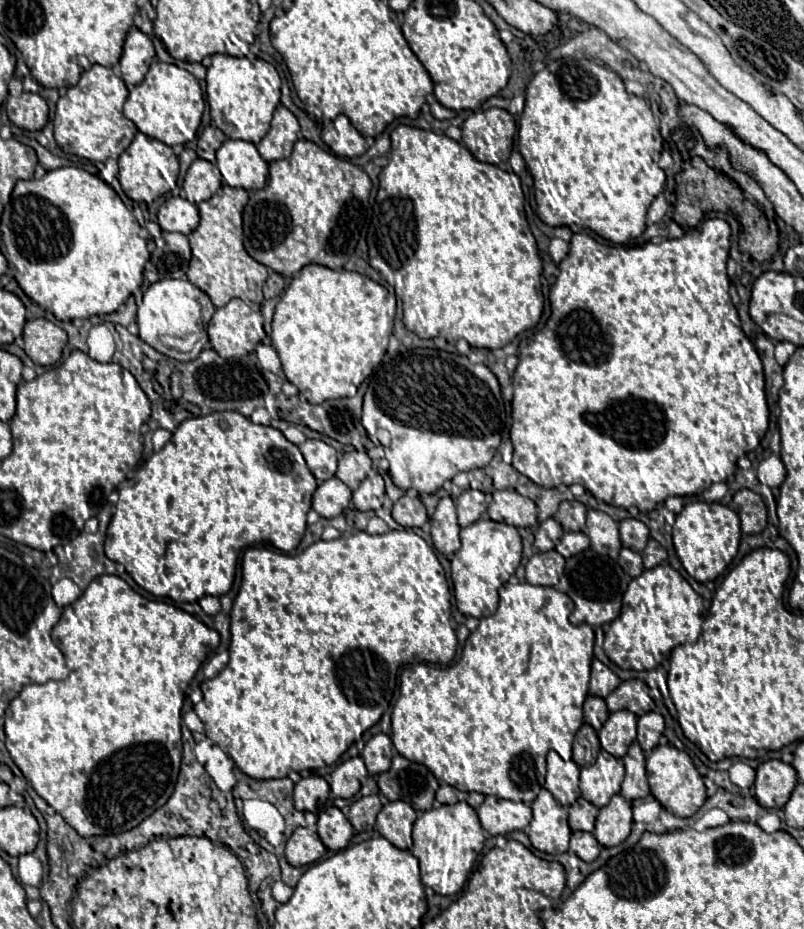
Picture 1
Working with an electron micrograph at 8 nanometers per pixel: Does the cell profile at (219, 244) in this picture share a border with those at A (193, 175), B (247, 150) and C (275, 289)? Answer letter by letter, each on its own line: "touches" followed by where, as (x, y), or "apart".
A: touches (212, 194)
B: touches (238, 187)
C: touches (264, 284)

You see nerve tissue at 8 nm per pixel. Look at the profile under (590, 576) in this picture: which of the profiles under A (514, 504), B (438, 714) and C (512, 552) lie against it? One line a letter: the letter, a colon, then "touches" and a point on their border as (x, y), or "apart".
A: apart
B: touches (572, 610)
C: apart

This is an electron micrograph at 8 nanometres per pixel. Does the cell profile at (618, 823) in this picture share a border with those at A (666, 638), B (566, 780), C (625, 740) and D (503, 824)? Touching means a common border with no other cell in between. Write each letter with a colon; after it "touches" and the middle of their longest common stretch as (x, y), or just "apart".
A: apart
B: apart
C: apart
D: apart

